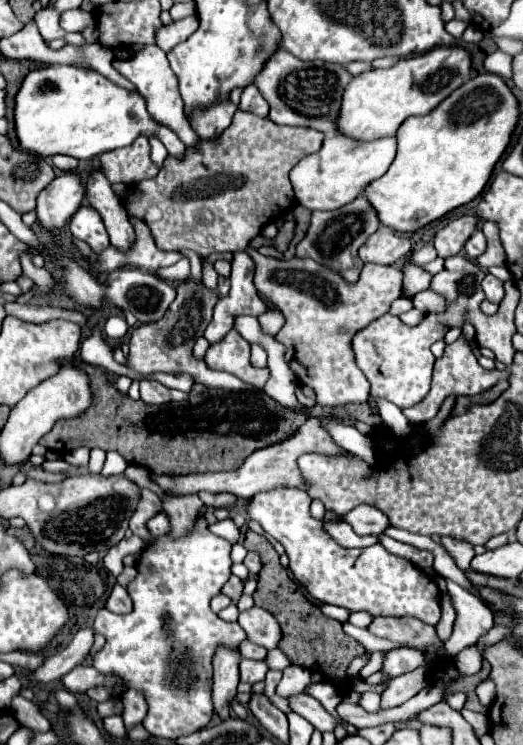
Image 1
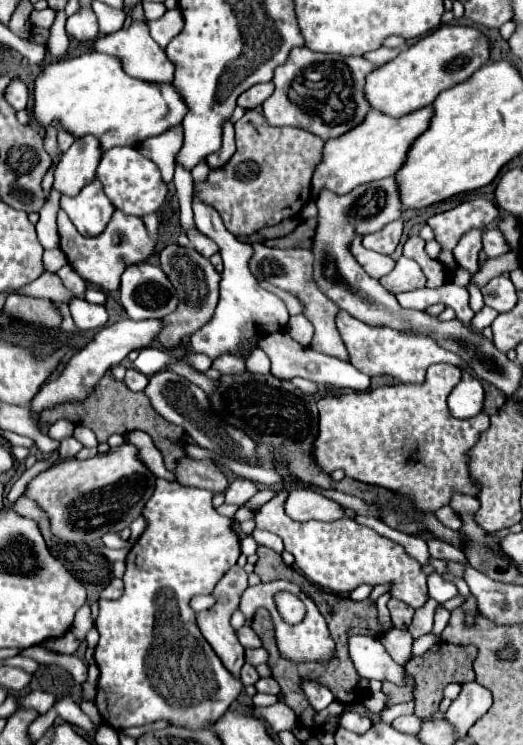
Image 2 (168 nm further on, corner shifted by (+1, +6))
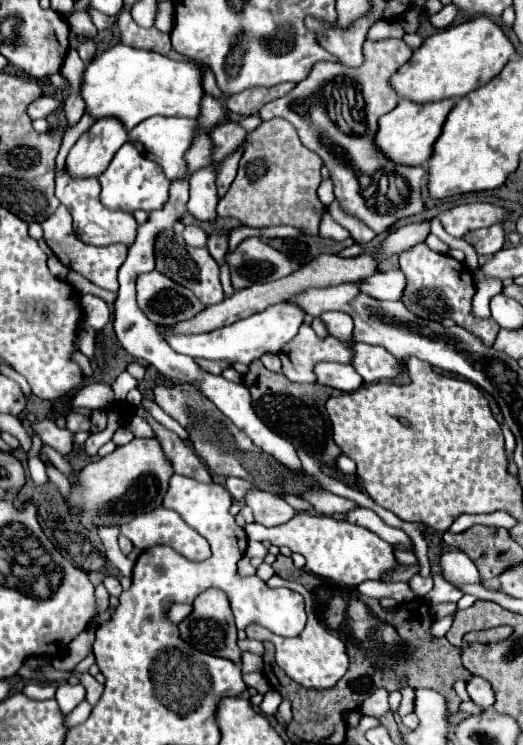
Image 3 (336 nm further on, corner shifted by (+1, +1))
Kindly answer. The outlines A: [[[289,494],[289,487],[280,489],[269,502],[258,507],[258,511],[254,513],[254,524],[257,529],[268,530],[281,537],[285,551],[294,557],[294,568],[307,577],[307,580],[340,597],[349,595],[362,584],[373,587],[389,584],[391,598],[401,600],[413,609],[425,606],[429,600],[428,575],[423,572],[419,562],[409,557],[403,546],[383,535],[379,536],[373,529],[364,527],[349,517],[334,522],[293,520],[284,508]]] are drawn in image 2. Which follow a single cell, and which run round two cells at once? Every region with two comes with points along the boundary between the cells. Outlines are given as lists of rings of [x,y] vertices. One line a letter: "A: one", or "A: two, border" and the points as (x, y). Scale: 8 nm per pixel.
A: one

